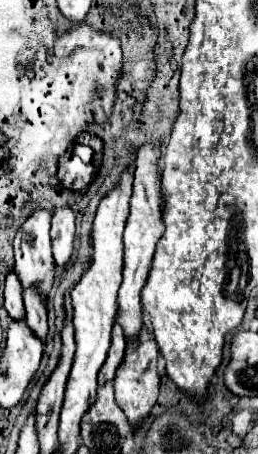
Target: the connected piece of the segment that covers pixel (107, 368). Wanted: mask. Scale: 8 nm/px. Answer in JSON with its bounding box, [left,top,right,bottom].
[99,323,125,385]

